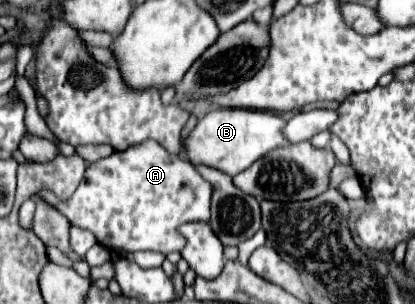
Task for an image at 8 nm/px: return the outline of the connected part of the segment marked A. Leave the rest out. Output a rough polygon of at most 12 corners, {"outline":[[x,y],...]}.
{"outline":[[154,140],[52,202],[104,248],[184,248],[212,186]]}

